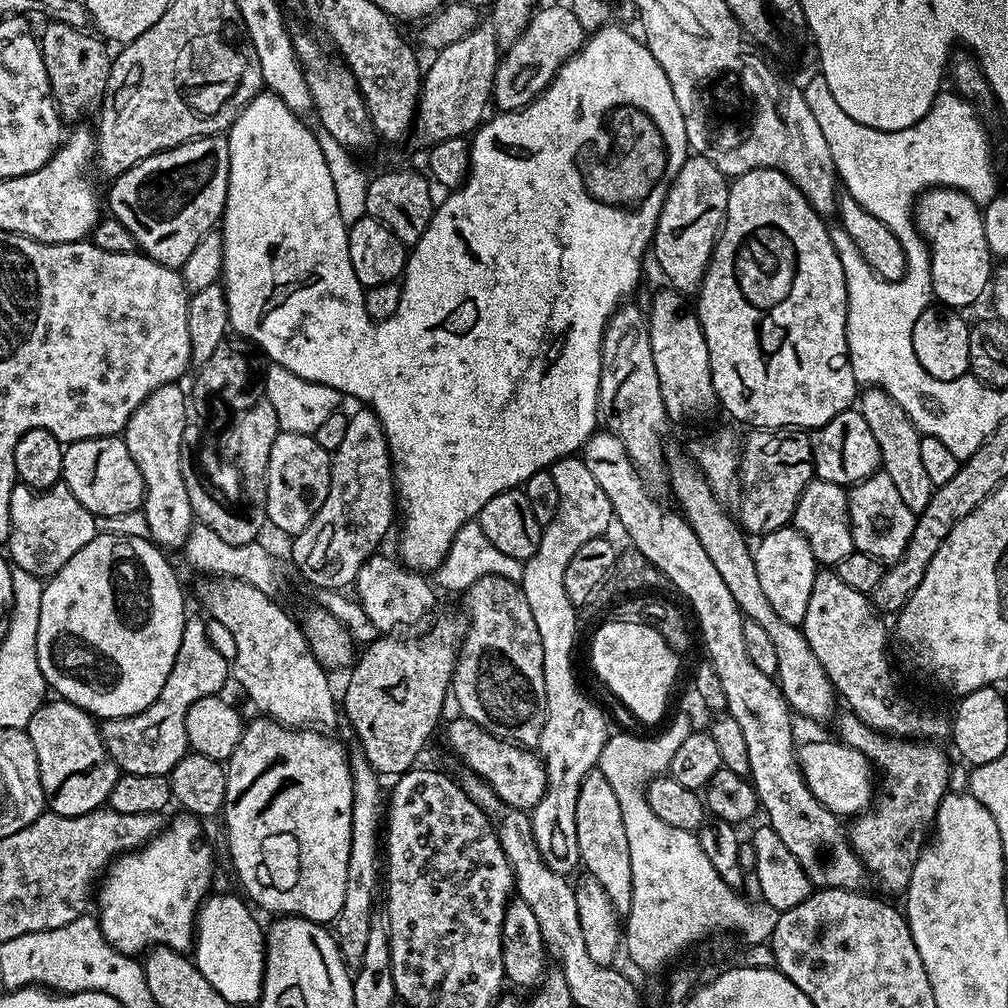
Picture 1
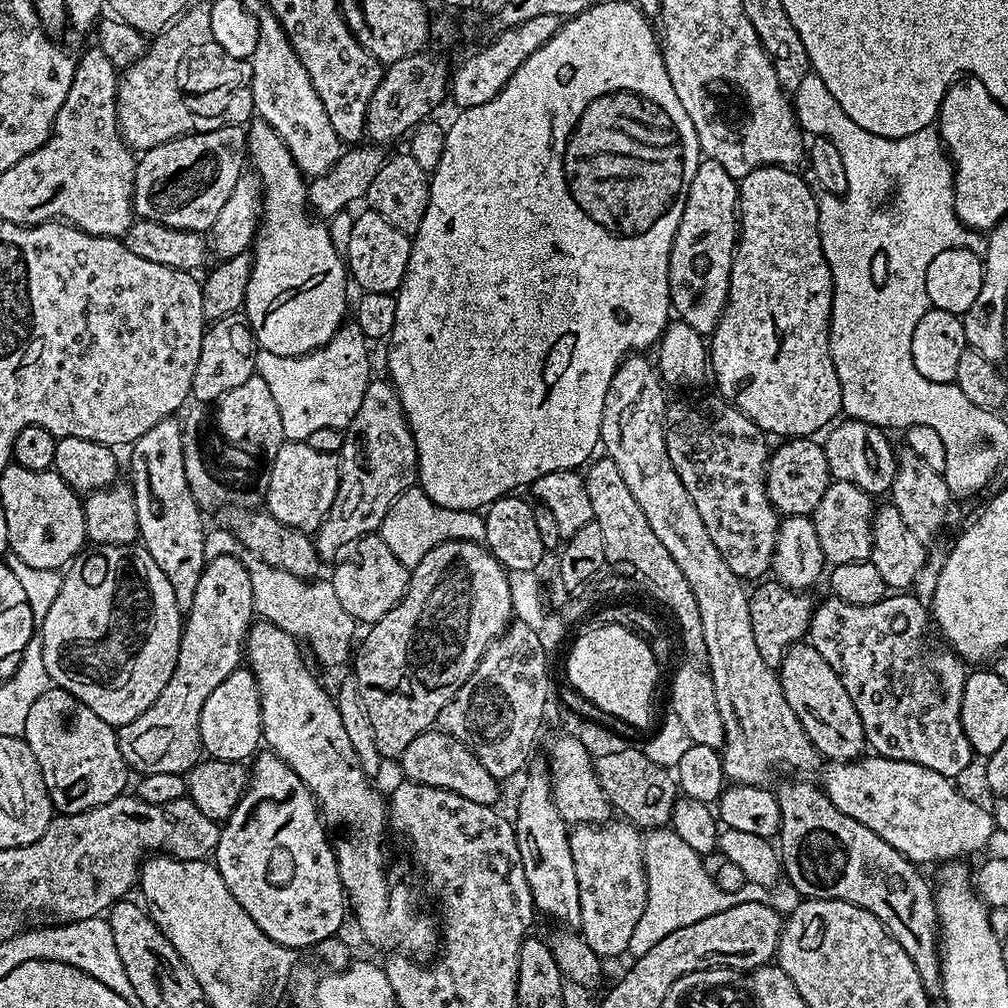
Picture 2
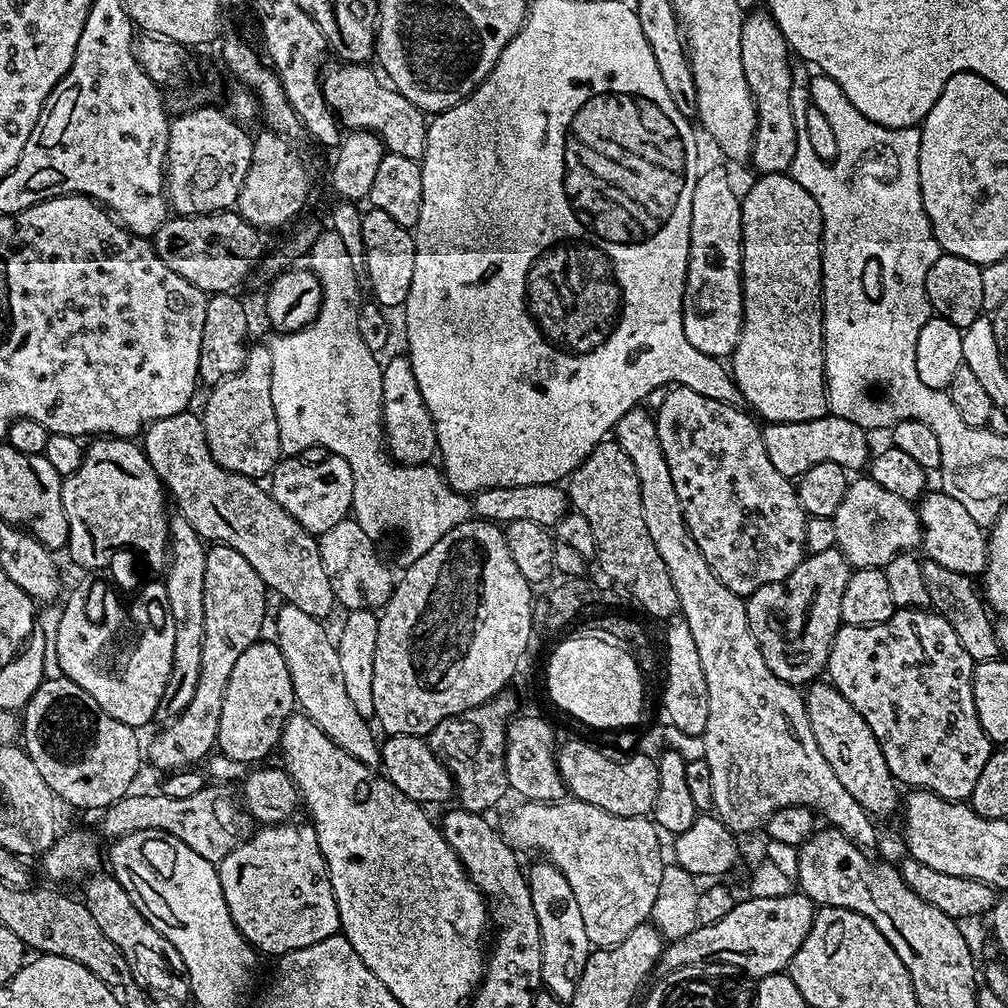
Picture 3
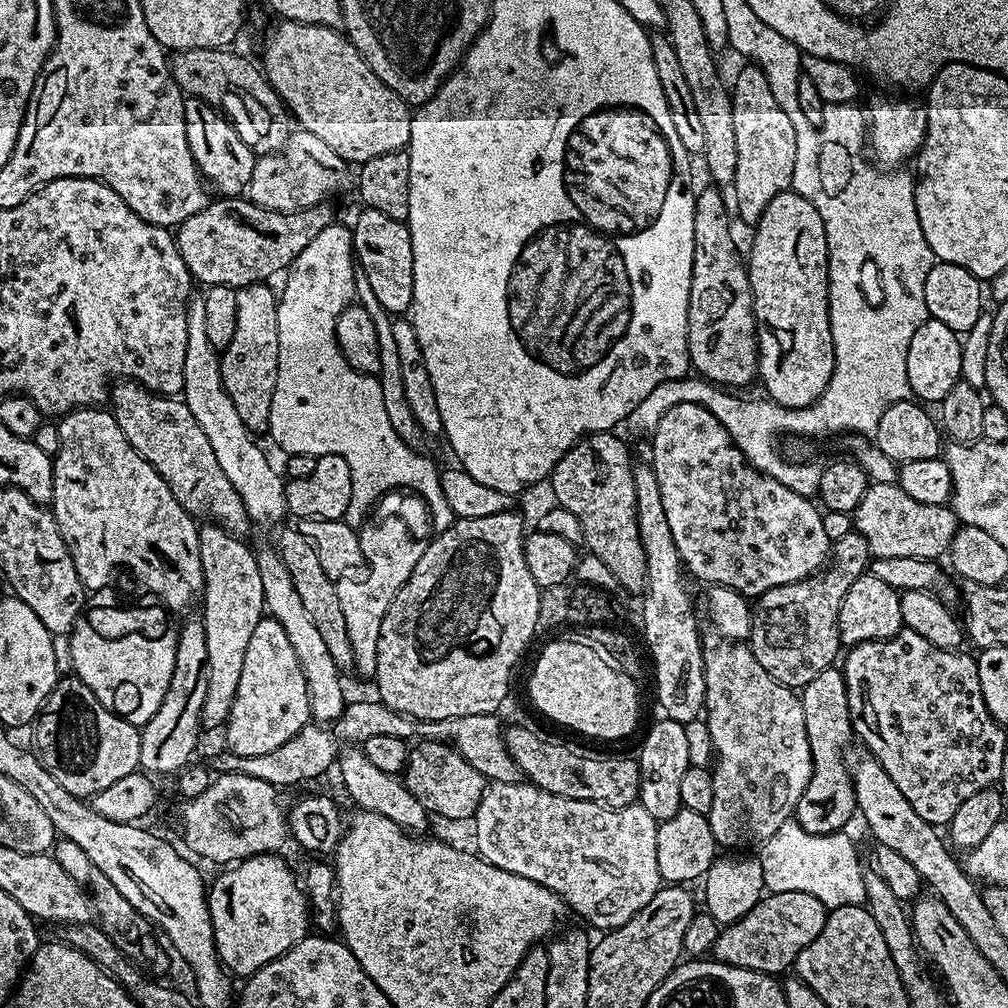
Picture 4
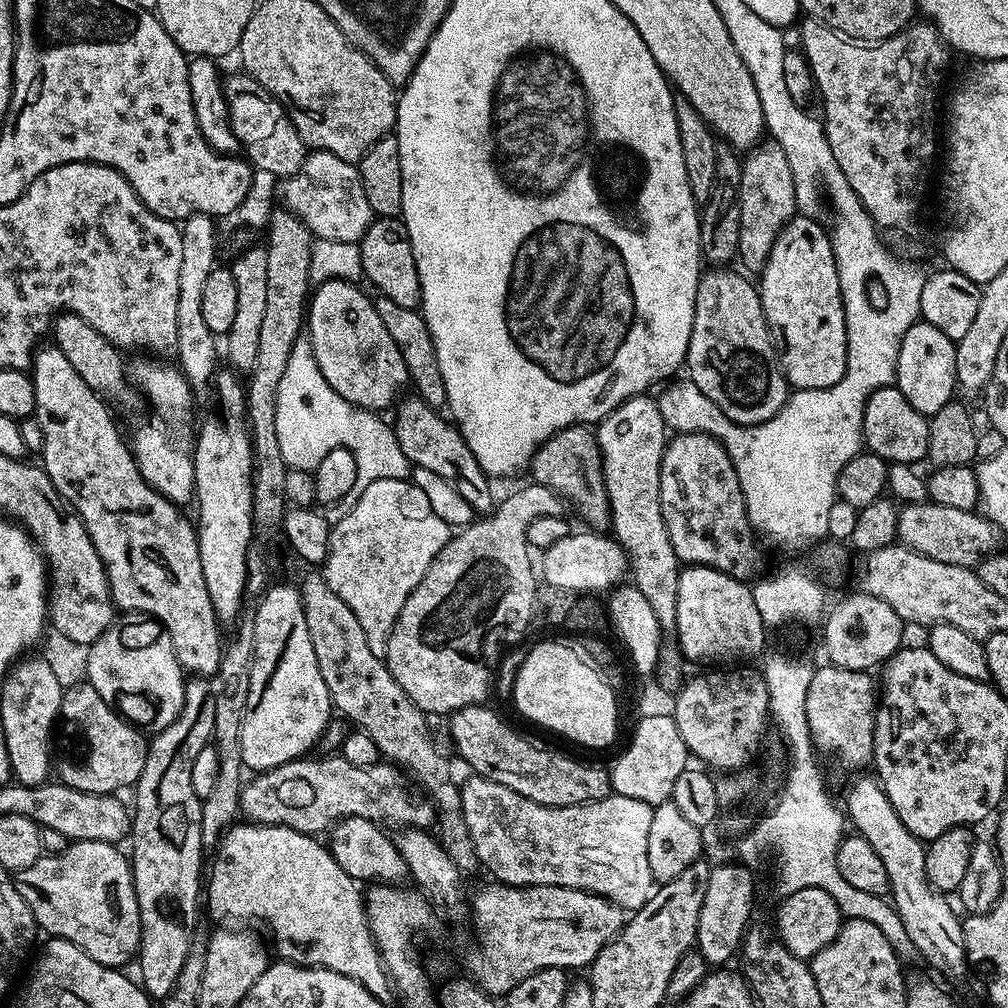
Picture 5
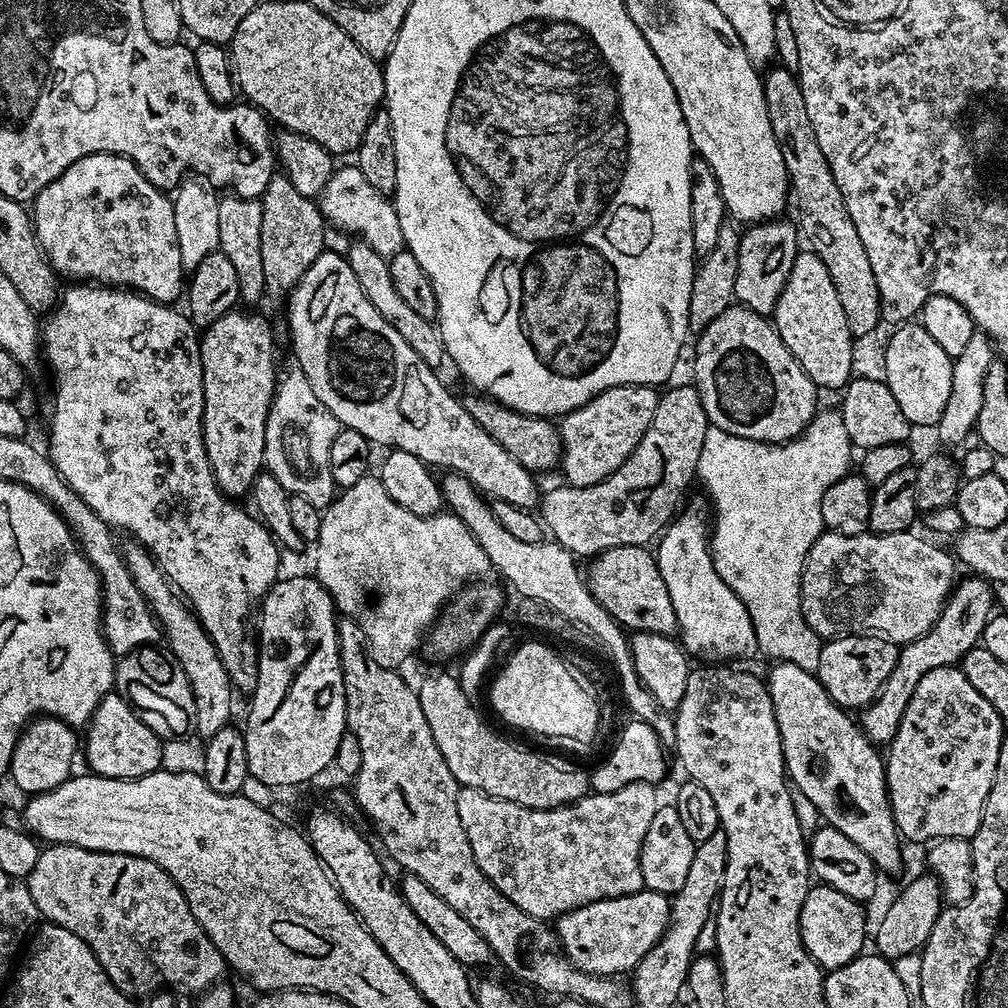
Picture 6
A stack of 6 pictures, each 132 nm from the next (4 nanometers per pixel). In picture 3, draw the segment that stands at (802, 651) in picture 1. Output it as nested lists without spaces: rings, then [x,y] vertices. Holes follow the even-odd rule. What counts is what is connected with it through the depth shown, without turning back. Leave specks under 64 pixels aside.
[[[828,682],[820,683],[813,683],[807,689],[804,705],[810,718],[810,730],[814,730],[814,742],[818,742],[818,750],[822,750],[822,758],[830,762],[830,770],[834,770],[838,782],[846,786],[846,794],[852,795],[854,802],[858,802],[869,816],[890,815],[895,808],[897,811],[902,792],[899,792],[898,781],[890,774],[890,766],[886,766],[886,758],[882,758],[882,746],[878,746],[878,738],[874,738],[874,730],[866,726],[866,718],[846,702],[837,688]]]

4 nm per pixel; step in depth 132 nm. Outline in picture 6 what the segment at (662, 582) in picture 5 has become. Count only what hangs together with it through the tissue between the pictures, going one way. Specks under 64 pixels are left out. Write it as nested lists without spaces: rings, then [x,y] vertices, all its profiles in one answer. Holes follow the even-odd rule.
[[[623,384],[617,388],[607,388],[592,400],[587,400],[581,408],[564,413],[558,424],[562,449],[562,469],[565,481],[595,482],[607,480],[618,466],[630,458],[638,442],[646,434],[654,418],[658,392],[655,387],[643,384]]]

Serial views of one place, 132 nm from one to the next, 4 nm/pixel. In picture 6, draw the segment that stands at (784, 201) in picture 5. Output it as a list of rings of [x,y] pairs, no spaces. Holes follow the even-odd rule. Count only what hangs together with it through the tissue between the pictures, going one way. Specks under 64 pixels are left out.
[[[777,218],[775,220],[763,220],[760,224],[745,227],[740,234],[738,246],[738,278],[734,278],[735,303],[737,305],[754,310],[759,316],[771,317],[776,310],[776,303],[790,278],[790,270],[796,261],[798,251],[798,228],[791,219]]]

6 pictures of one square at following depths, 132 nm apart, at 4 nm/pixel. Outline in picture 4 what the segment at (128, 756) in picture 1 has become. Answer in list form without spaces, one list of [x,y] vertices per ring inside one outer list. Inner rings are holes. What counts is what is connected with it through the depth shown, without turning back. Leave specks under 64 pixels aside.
[[[204,522],[199,525],[200,529],[200,557],[202,558],[202,570],[204,571],[204,591],[202,593],[202,604],[204,600],[204,612],[202,611],[202,619],[204,621],[204,629],[206,630],[206,654],[208,655],[208,681],[206,682],[206,702],[202,704],[201,725],[205,729],[220,728],[223,729],[228,721],[230,710],[234,706],[234,698],[238,690],[238,682],[242,679],[242,661],[246,658],[246,650],[250,643],[250,637],[254,635],[254,629],[257,628],[258,622],[265,619],[266,609],[264,607],[264,595],[262,594],[262,577],[258,574],[258,562],[256,561],[256,552],[248,549],[243,544],[241,537],[236,534],[230,534],[225,528],[220,527],[215,522]]]

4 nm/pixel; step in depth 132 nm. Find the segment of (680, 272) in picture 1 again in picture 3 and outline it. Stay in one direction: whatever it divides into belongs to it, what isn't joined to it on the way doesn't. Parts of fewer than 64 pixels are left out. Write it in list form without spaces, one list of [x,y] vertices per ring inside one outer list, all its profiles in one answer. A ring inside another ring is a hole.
[[[712,168],[697,175],[690,214],[688,277],[684,283],[684,329],[694,350],[717,358],[731,357],[744,325],[741,203],[722,169]]]

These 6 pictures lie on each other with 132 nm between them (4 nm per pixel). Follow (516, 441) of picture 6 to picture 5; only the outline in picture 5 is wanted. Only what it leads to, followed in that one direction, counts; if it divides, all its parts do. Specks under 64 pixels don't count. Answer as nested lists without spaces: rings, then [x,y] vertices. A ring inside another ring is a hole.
[[[573,424],[571,428],[563,428],[554,433],[552,437],[536,449],[536,455],[530,461],[531,479],[535,483],[546,486],[551,492],[556,493],[561,501],[573,504],[580,511],[580,516],[585,520],[587,527],[592,530],[604,530],[610,524],[610,505],[608,491],[604,485],[604,464],[600,460],[600,447],[596,441],[595,431],[583,424]]]

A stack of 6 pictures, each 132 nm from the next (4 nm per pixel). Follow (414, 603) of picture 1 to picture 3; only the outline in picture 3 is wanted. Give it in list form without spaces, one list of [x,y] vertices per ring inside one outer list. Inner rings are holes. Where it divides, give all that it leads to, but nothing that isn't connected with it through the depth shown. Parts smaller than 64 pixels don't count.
[[[351,518],[338,522],[338,526],[330,526],[330,530],[319,533],[320,553],[322,554],[322,567],[326,569],[326,578],[330,578],[330,590],[334,590],[337,605],[348,610],[380,610],[392,597],[394,587],[394,572],[384,565],[382,557],[376,553],[377,541],[370,539],[366,530],[358,526],[358,522]]]

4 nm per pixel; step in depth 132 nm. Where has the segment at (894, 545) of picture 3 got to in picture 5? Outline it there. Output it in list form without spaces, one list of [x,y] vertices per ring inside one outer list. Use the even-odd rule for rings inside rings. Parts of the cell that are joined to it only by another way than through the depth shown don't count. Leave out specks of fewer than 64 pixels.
[[[905,503],[896,518],[896,534],[903,547],[938,564],[949,564],[965,570],[976,565],[993,551],[993,529],[983,515],[947,508],[945,504]],[[977,515],[977,516],[976,516]]]

